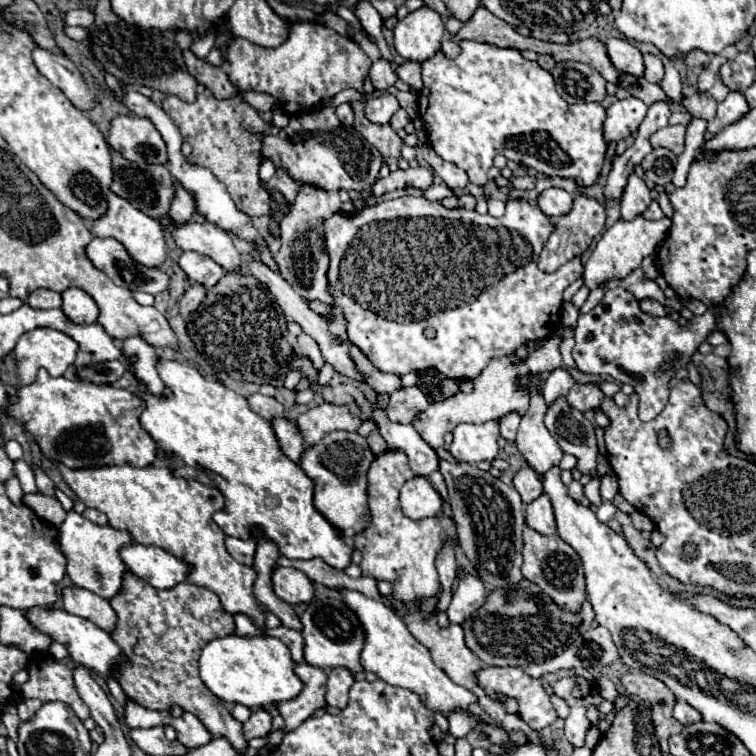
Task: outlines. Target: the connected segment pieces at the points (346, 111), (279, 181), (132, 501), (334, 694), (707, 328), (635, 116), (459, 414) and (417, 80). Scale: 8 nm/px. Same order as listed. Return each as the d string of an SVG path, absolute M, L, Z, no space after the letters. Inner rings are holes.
M350 103L340 105L340 107L336 109L336 115L338 115L338 119L344 127L349 127L354 122L354 112L352 107L350 107Z
M276 169L276 189L286 197L288 203L294 201L296 181L292 181L292 177L288 177L288 173L284 173L284 169Z
M56 463L64 481L84 501L86 507L94 507L108 515L114 529L126 529L134 535L136 543L156 545L194 565L188 581L214 591L222 607L236 615L244 613L258 625L264 625L264 605L256 601L252 587L256 571L238 563L224 545L224 531L212 521L216 509L224 509L224 497L216 487L198 483L194 479L176 477L170 467L134 467L134 465L102 465L86 469L68 469Z
M336 667L328 673L328 683L326 683L326 701L330 707L334 709L344 709L344 705L348 705L348 689L354 685L356 677L350 669L344 667Z
M622 287L608 289L604 299L586 315L578 317L574 331L576 345L572 357L582 373L610 375L614 381L630 383L640 397L638 415L652 421L668 403L668 383L674 373L686 367L698 345L714 329L718 307L710 307L702 317L678 325L670 317L652 317L640 309L640 301Z
M626 97L616 101L606 109L604 119L604 139L606 141L620 141L630 133L638 131L638 125L644 121L648 107L644 101L636 97Z
M552 335L544 343L540 343L540 347L536 351L532 351L530 355L526 355L524 359L520 359L516 355L494 357L486 365L486 369L474 379L474 391L472 393L458 391L456 395L452 395L452 397L448 397L440 403L430 403L430 407L414 419L414 423L412 423L414 429L435 450L444 446L444 433L454 431L454 427L460 425L460 423L482 424L484 421L492 421L492 419L500 421L508 413L524 415L528 411L528 401L530 401L532 391L542 393L548 375L554 369L562 367L562 357L560 357L560 351L558 351L560 341L562 339L558 335ZM522 379L526 379L526 383L520 383Z
M406 61L406 63L402 63L398 67L396 73L398 73L400 79L404 79L410 85L412 93L420 93L420 89L422 89L422 69L420 69L420 63Z

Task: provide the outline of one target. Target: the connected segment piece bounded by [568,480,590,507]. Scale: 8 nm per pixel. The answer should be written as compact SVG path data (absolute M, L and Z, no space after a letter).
M573 480L568 486L569 495L578 501L581 501L581 504L589 507L590 501L584 496L583 486L579 481Z

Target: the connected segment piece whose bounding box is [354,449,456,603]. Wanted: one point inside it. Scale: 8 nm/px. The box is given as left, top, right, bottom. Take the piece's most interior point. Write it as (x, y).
(394, 548)

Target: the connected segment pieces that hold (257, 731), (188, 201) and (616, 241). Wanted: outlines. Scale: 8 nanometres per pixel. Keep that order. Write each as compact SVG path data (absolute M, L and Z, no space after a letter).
M258 709L250 715L250 719L244 723L244 737L266 737L272 731L272 715L264 709Z
M174 181L174 187L176 187L176 193L172 197L172 205L168 213L176 223L184 223L194 215L194 201L192 201L192 195L178 181Z
M636 217L632 221L624 221L618 219L610 229L606 229L606 233L600 237L600 241L596 243L594 251L590 253L586 265L584 265L584 285L590 289L596 289L600 283L606 281L618 281L624 279L632 269L638 269L642 259L656 253L666 237L670 229L670 219L660 219L660 221L648 221L644 217Z

